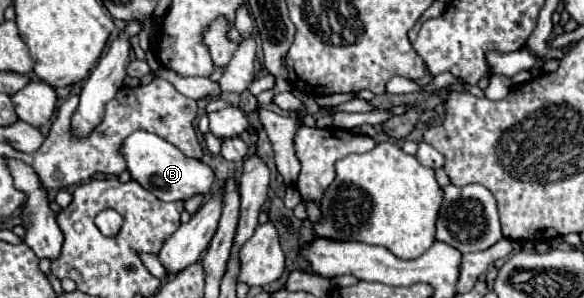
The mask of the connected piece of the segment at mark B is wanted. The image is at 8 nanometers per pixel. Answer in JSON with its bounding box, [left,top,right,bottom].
[119,130,213,202]

